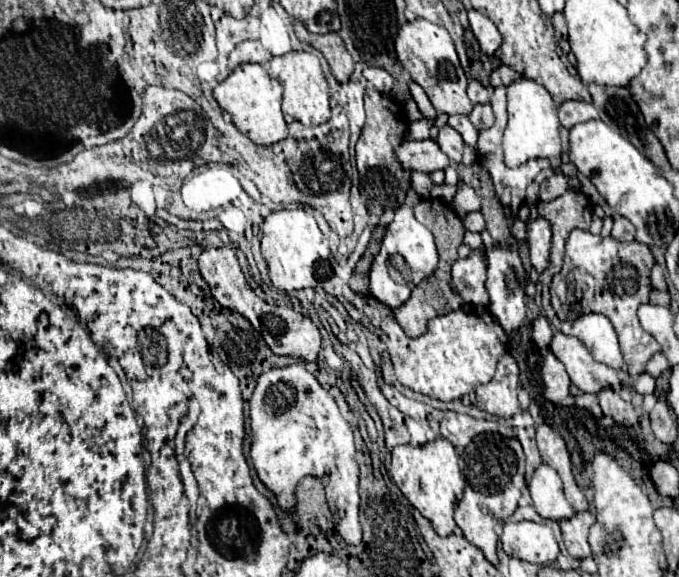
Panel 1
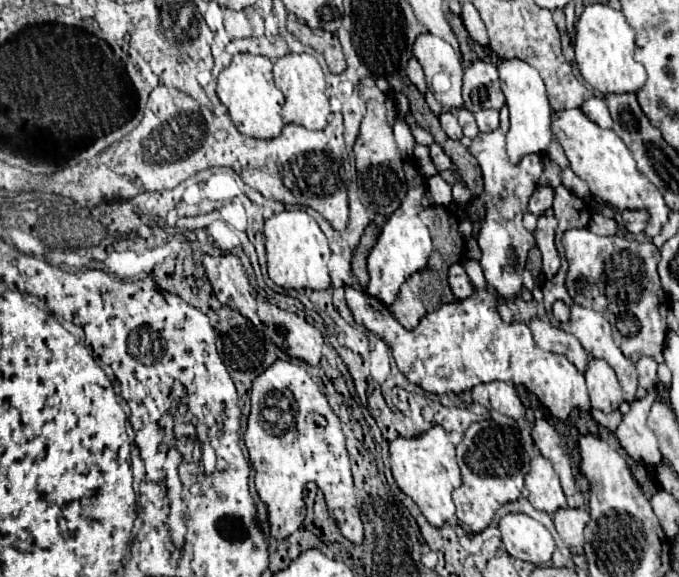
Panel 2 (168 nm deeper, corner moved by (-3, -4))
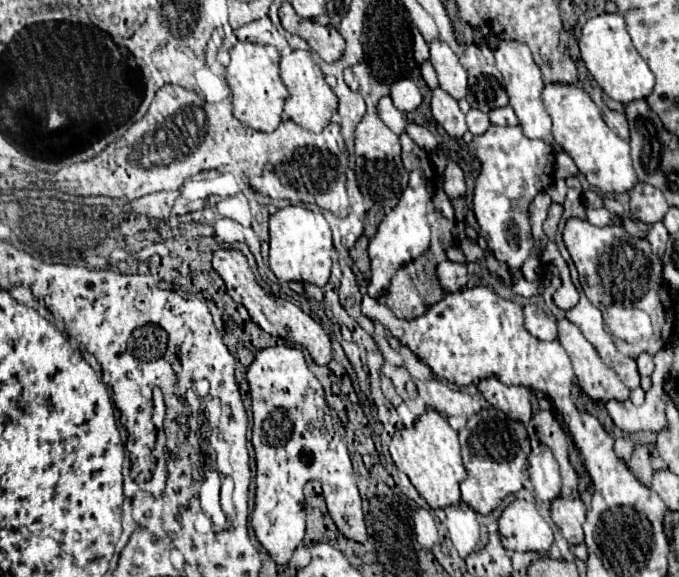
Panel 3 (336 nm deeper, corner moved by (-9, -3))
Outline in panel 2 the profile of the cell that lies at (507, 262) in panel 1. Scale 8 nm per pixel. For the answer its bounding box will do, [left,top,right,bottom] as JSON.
[470,108,544,298]

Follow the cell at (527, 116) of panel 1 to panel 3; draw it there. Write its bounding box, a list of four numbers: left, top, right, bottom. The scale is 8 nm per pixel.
[494,41,554,143]

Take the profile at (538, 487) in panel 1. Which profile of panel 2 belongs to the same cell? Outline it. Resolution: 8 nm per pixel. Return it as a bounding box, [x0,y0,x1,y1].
[526,454,566,514]

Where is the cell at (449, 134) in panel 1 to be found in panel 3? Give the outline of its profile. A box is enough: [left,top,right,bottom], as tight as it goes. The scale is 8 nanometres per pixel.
[432,89,468,139]

